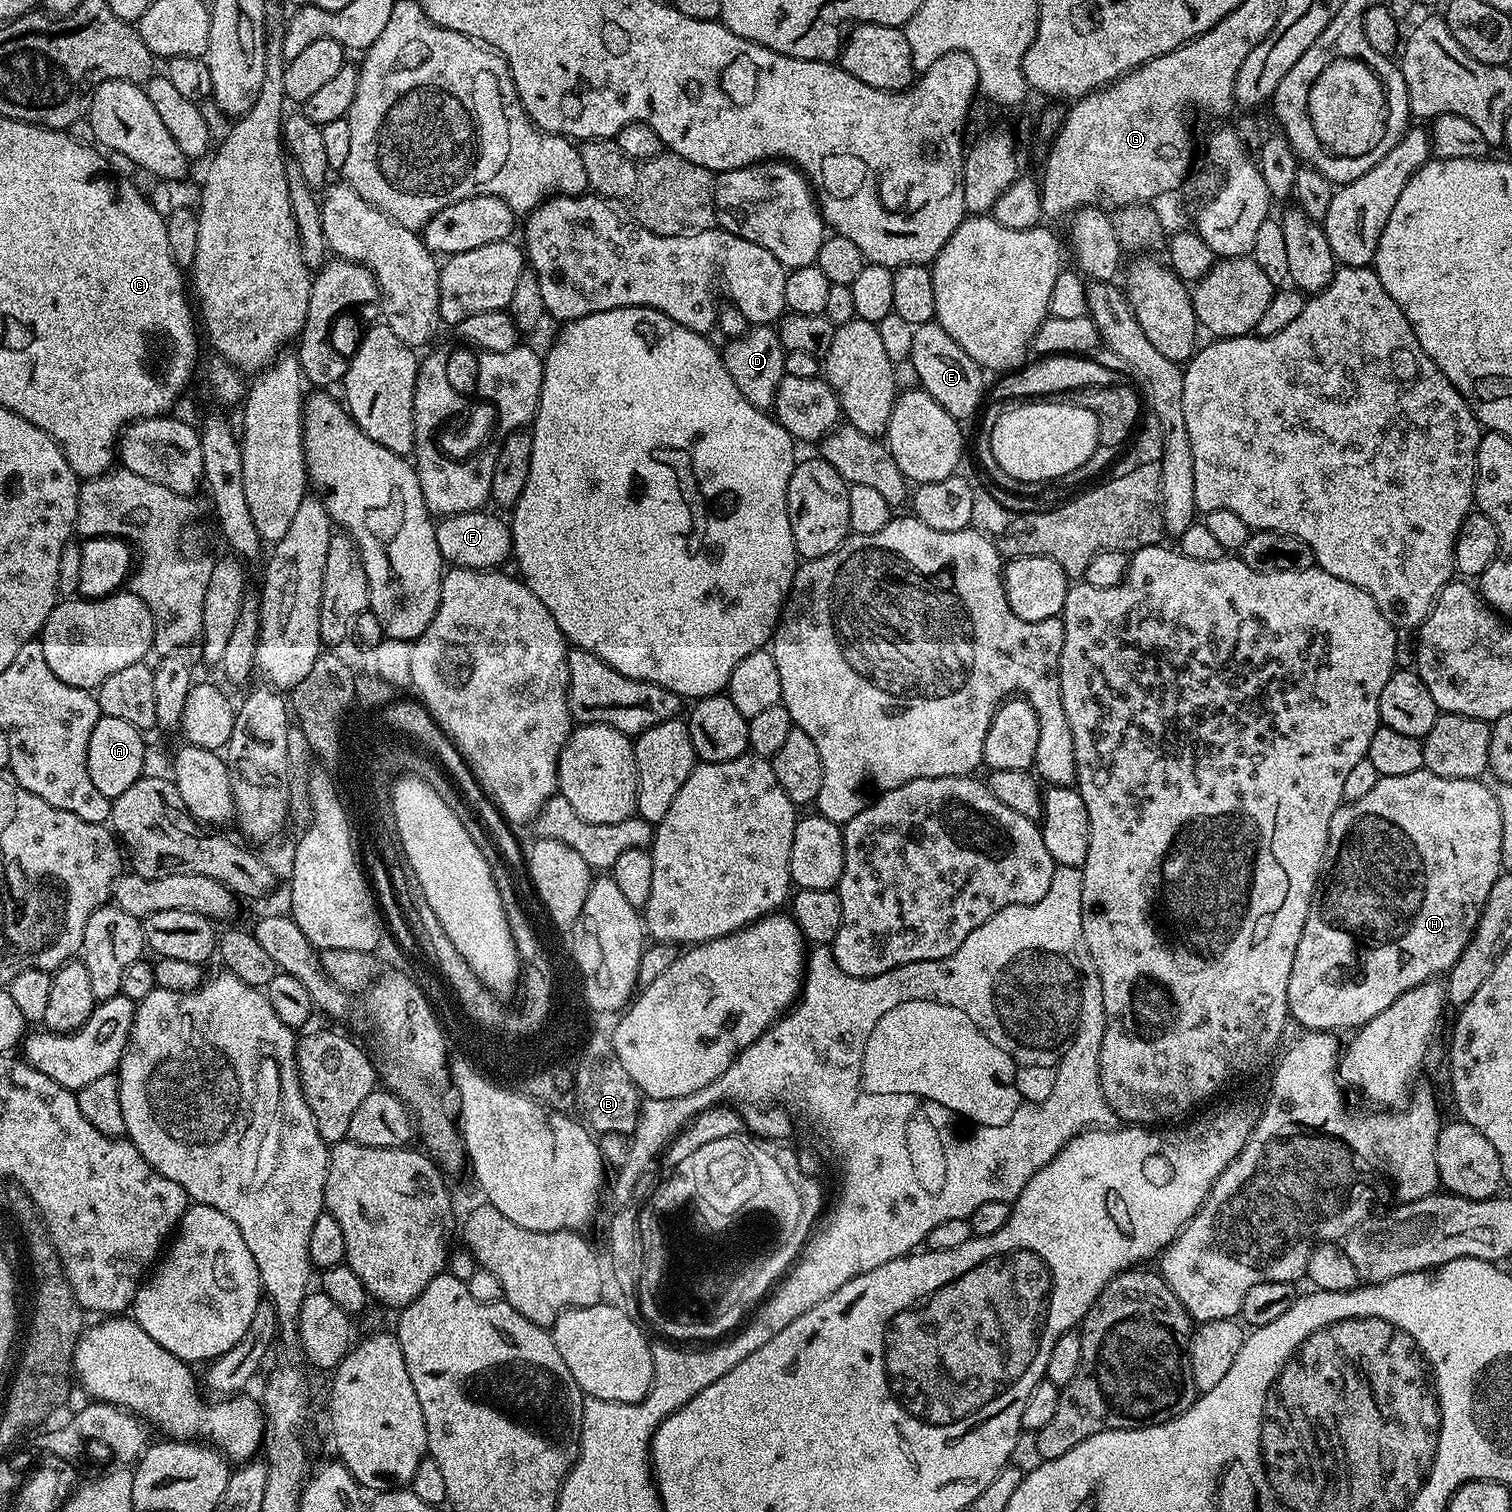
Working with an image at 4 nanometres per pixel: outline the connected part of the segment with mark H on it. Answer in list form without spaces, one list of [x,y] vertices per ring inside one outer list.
[[[1423,767],[1414,774],[1398,774],[1397,776],[1381,776],[1378,783],[1374,786],[1374,790],[1368,791],[1363,798],[1358,798],[1358,802],[1341,803],[1338,811],[1332,816],[1330,822],[1330,834],[1326,842],[1326,850],[1324,851],[1324,861],[1320,867],[1320,878],[1316,882],[1316,889],[1312,895],[1310,902],[1310,910],[1306,914],[1306,926],[1302,926],[1302,938],[1298,942],[1298,950],[1294,954],[1294,966],[1290,970],[1290,982],[1288,983],[1288,1011],[1291,1019],[1301,1024],[1301,1029],[1311,1030],[1314,1032],[1330,1032],[1340,1034],[1343,1028],[1355,1030],[1361,1028],[1366,1022],[1370,1022],[1378,1014],[1382,1014],[1382,1010],[1386,1010],[1386,1006],[1390,1006],[1390,1002],[1394,1002],[1402,994],[1406,994],[1406,990],[1416,988],[1420,984],[1433,978],[1443,977],[1454,966],[1454,962],[1458,962],[1458,958],[1462,954],[1462,950],[1470,942],[1470,938],[1474,934],[1474,930],[1478,926],[1478,918],[1482,914],[1482,906],[1486,906],[1486,897],[1490,895],[1490,886],[1494,886],[1494,882],[1500,877],[1502,871],[1502,817],[1499,814],[1498,802],[1495,796],[1481,783],[1479,779],[1459,780],[1458,778],[1442,778],[1438,774],[1429,772]]]

